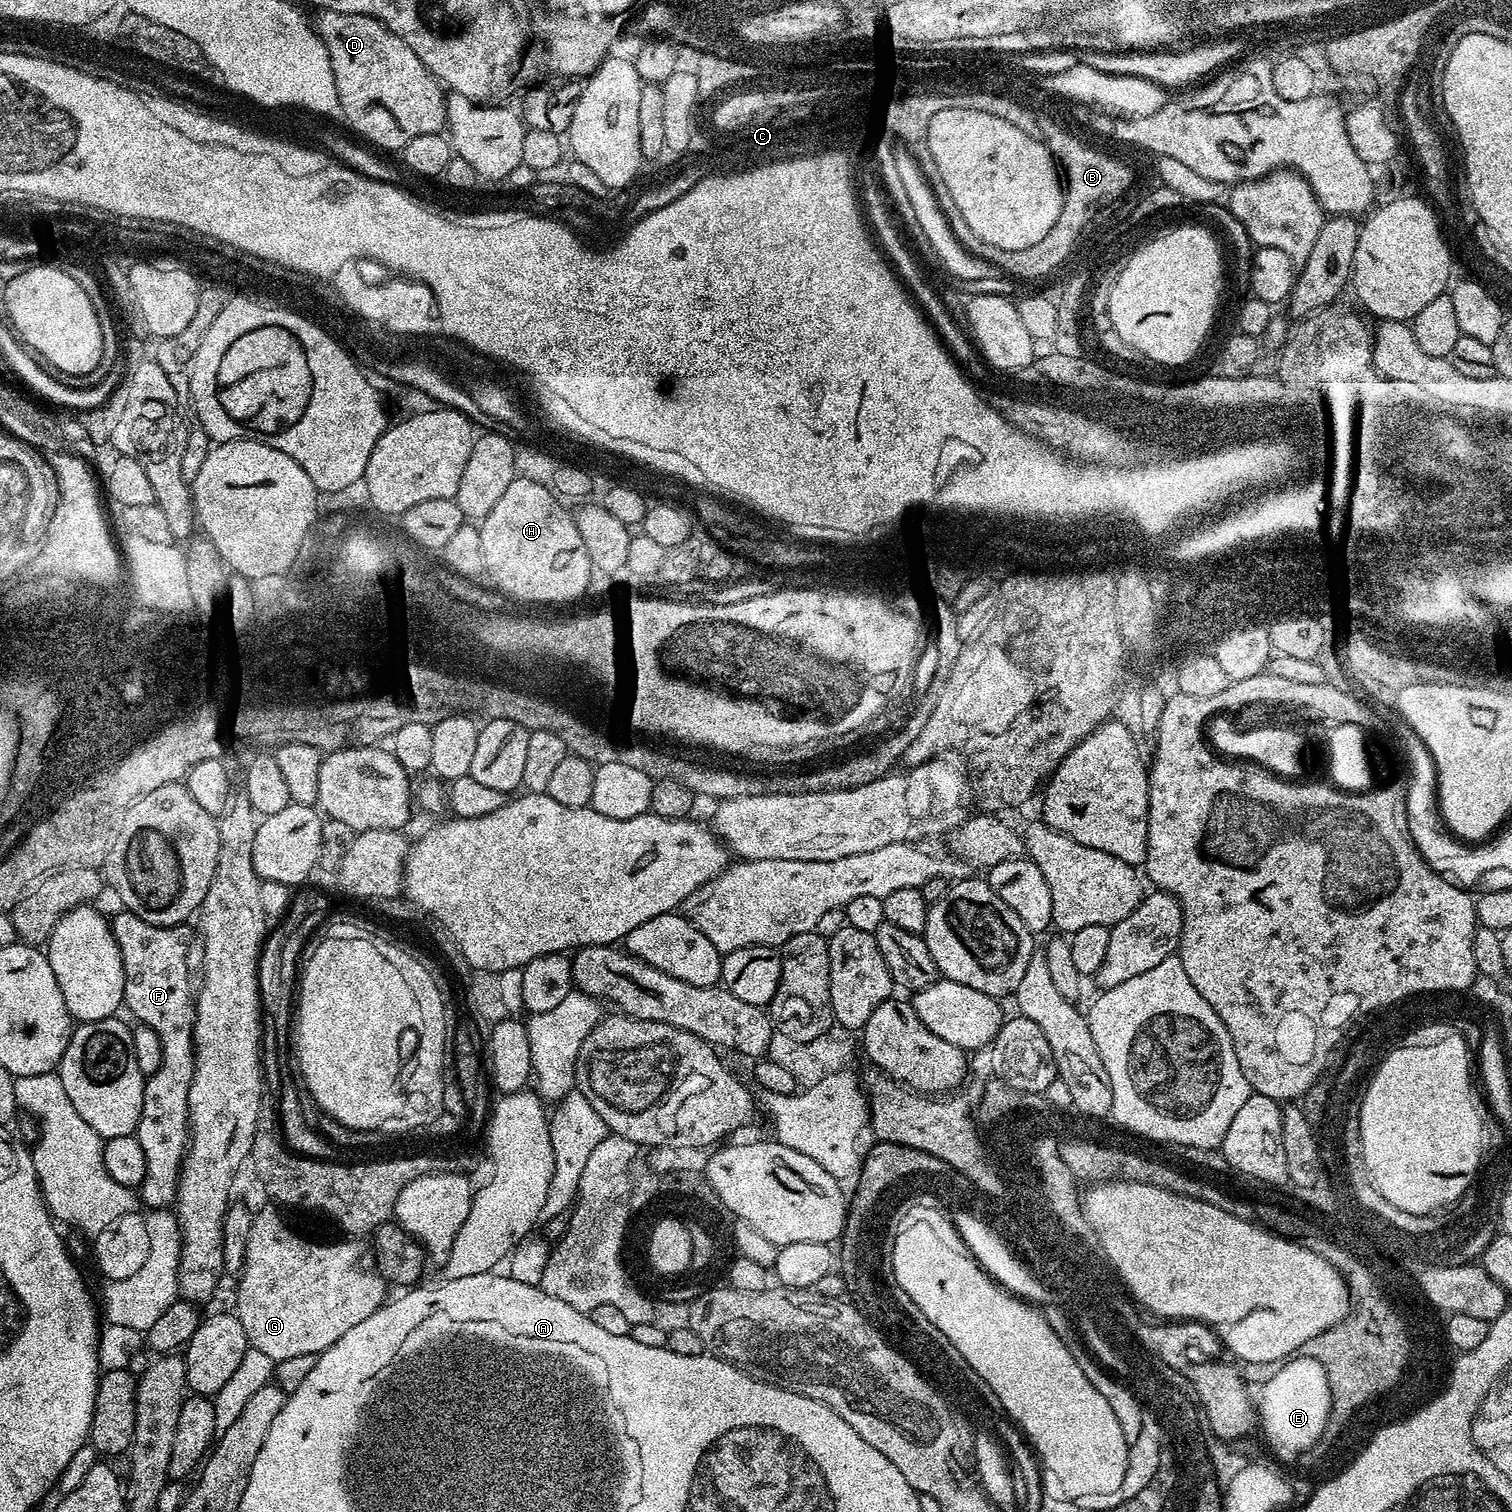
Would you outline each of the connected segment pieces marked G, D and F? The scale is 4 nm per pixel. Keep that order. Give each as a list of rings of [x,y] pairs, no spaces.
[[[256,1212],[252,1218],[250,1226],[250,1238],[246,1238],[246,1258],[244,1259],[244,1269],[238,1273],[240,1285],[236,1288],[236,1308],[234,1307],[234,1315],[238,1318],[238,1322],[242,1322],[242,1330],[246,1330],[246,1338],[251,1347],[262,1350],[262,1354],[267,1354],[269,1358],[277,1362],[283,1360],[296,1360],[299,1356],[311,1357],[313,1354],[319,1354],[329,1348],[334,1342],[338,1342],[338,1338],[342,1338],[342,1334],[346,1334],[346,1330],[354,1330],[354,1326],[358,1326],[358,1322],[366,1322],[366,1318],[370,1318],[370,1314],[374,1314],[386,1302],[384,1296],[384,1288],[386,1281],[380,1276],[379,1272],[371,1267],[363,1268],[360,1265],[360,1248],[356,1244],[315,1244],[312,1240],[303,1240],[296,1232],[291,1232],[282,1221],[276,1216],[271,1216],[268,1212]]]
[[[326,8],[315,15],[315,30],[330,54],[334,70],[339,115],[358,135],[365,136],[369,145],[402,150],[418,134],[445,131],[448,118],[445,89],[398,34],[366,14],[342,14]]]
[[[120,910],[115,917],[111,917],[112,933],[118,942],[118,950],[122,954],[122,966],[124,967],[124,1002],[123,1007],[132,1011],[133,1021],[150,1026],[150,1030],[154,1030],[154,1034],[160,1036],[162,1042],[162,1066],[158,1066],[158,1070],[152,1076],[147,1077],[144,1082],[144,1097],[142,1098],[142,1114],[138,1118],[138,1126],[134,1133],[136,1140],[142,1146],[143,1152],[146,1154],[146,1178],[141,1182],[138,1189],[138,1196],[141,1201],[148,1203],[147,1207],[152,1210],[164,1210],[175,1201],[176,1187],[178,1186],[178,1178],[180,1177],[180,1166],[184,1162],[184,1154],[188,1150],[188,1095],[190,1094],[190,1082],[194,1074],[194,1066],[196,1058],[192,1055],[192,1013],[194,1011],[194,976],[188,973],[188,932],[187,927],[177,926],[167,928],[166,926],[154,926],[150,922],[142,922],[142,918],[138,918],[138,914],[127,910]]]

